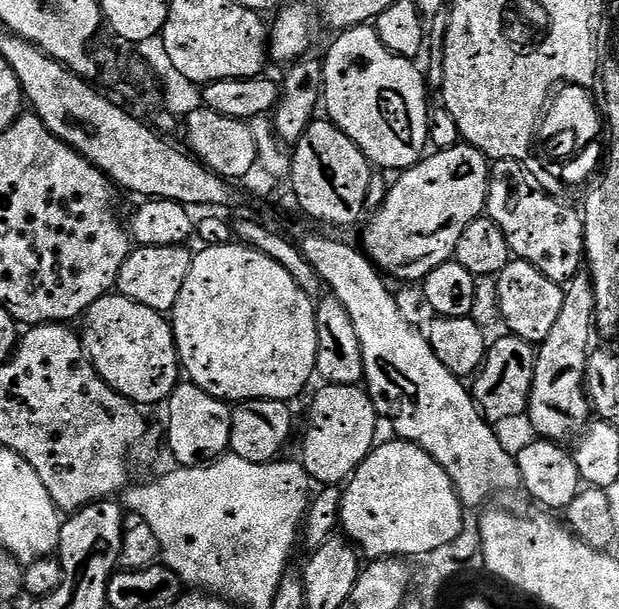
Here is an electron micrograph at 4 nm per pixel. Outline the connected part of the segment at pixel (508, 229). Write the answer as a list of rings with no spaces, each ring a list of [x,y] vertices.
[[[498,161],[491,166],[488,174],[488,204],[486,216],[498,223],[513,258],[530,263],[542,271],[551,281],[566,283],[574,274],[581,272],[585,264],[584,255],[584,218],[579,208],[571,209],[556,197],[551,197],[540,186],[540,181],[528,170],[527,164],[519,161]]]

